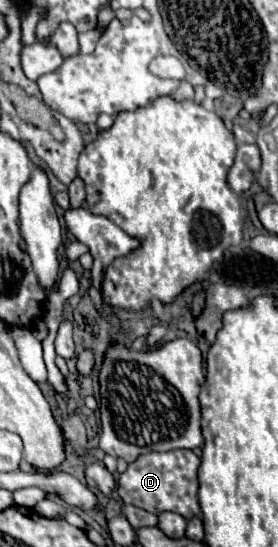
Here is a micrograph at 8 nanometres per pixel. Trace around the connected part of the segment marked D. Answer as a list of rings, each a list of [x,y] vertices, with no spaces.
[[[176,449],[168,453],[148,453],[138,457],[118,479],[118,495],[126,505],[140,507],[154,515],[164,511],[180,513],[186,519],[200,517],[198,503],[198,469],[200,459],[188,449]]]

